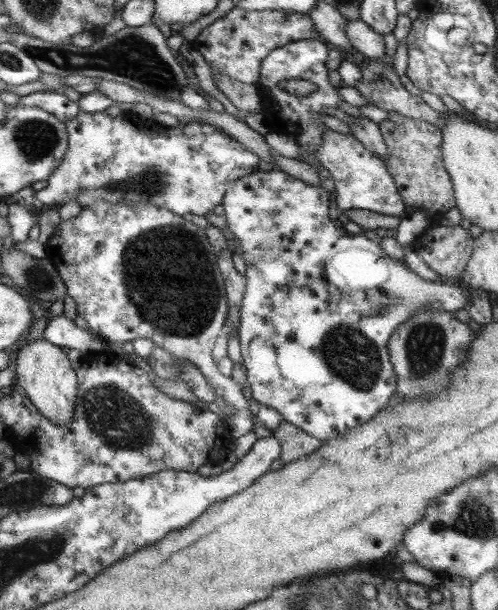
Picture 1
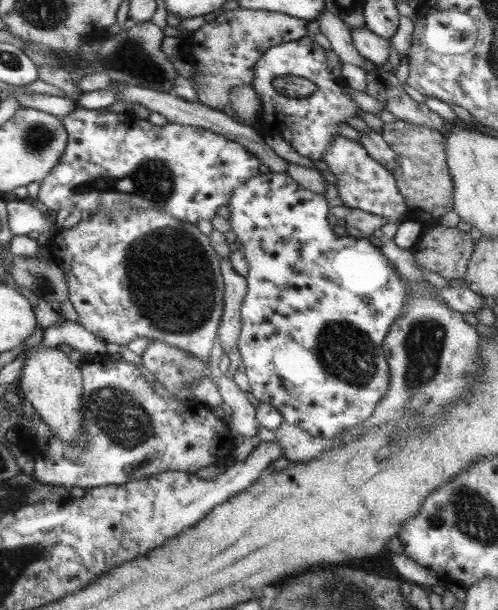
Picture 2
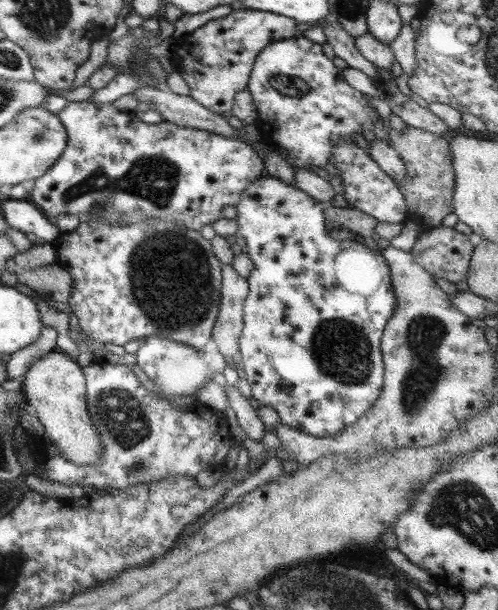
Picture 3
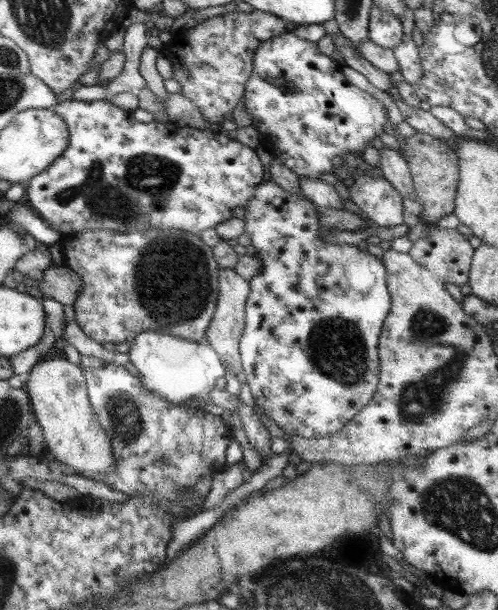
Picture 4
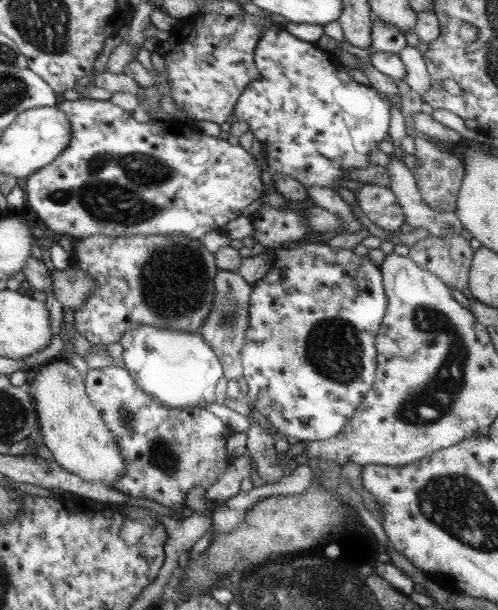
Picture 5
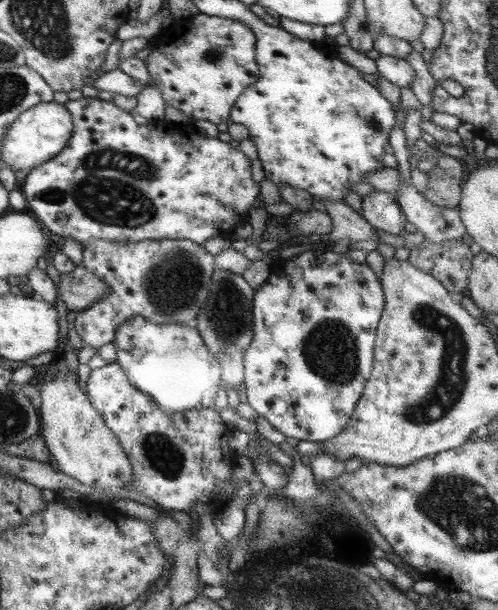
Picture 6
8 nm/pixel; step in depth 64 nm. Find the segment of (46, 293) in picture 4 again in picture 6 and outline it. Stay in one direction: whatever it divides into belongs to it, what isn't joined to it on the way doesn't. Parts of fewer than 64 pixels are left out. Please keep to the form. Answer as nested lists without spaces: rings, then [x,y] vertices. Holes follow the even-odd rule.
[[[75,266],[69,274],[59,275],[58,293],[69,311],[85,310],[106,295],[106,284],[82,266]]]

